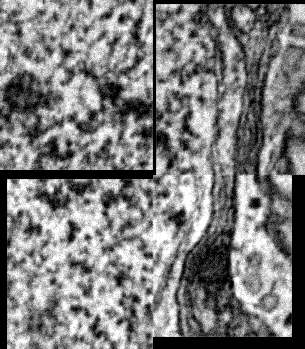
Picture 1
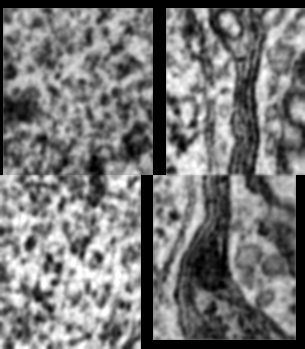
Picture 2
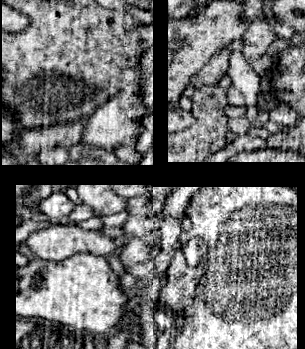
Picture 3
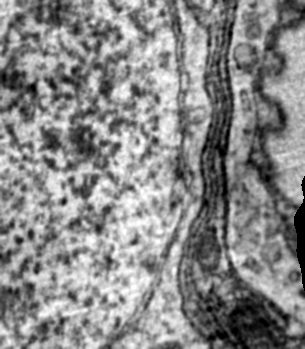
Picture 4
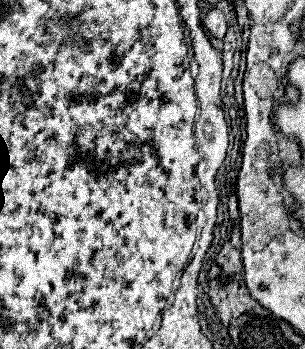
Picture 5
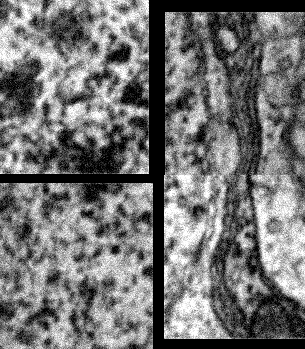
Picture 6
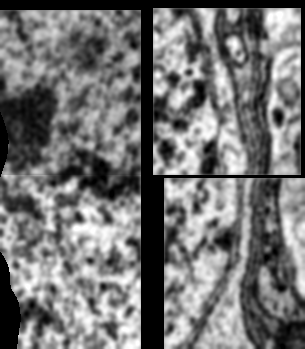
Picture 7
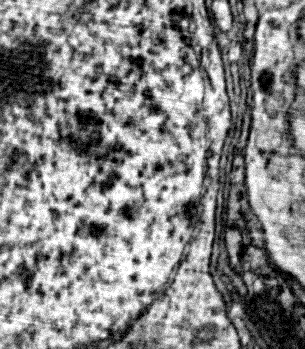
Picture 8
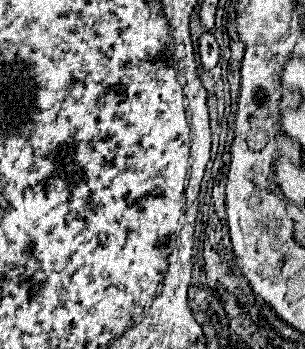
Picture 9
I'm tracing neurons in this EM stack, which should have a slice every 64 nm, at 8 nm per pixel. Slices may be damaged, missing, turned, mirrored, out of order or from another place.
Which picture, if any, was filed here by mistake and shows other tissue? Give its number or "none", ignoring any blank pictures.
3

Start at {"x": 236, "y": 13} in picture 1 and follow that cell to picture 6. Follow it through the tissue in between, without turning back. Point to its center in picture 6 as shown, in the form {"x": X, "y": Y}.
{"x": 228, "y": 39}

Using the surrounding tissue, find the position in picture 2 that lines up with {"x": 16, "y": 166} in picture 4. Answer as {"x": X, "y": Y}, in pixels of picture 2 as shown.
{"x": 17, "y": 187}

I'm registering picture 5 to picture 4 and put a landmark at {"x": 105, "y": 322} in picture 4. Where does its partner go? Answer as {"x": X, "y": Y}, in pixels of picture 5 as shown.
{"x": 117, "y": 344}

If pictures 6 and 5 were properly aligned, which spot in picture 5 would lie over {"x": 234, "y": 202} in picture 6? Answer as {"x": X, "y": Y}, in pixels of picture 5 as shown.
{"x": 223, "y": 212}

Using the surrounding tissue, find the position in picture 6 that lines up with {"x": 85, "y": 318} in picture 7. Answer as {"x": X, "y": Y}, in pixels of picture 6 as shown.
{"x": 70, "y": 315}

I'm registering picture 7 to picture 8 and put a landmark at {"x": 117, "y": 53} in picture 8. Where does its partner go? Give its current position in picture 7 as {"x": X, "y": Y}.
{"x": 124, "y": 95}

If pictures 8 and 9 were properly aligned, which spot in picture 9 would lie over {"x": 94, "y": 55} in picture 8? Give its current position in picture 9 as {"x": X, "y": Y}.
{"x": 77, "y": 84}

